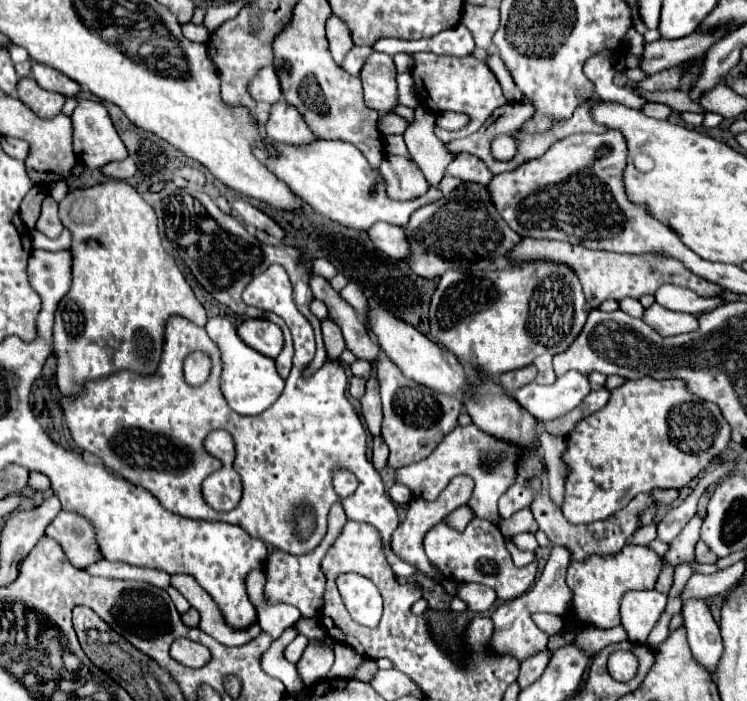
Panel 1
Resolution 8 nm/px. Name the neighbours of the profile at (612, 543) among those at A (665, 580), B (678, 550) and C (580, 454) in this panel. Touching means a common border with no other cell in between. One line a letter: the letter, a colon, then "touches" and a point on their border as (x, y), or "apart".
A: apart
B: apart
C: touches (601, 519)

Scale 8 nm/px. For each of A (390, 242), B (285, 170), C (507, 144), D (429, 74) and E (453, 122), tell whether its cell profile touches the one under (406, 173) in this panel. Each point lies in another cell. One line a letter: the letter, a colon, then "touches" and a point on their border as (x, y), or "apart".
A: apart
B: touches (398, 200)
C: apart
D: apart
E: apart

